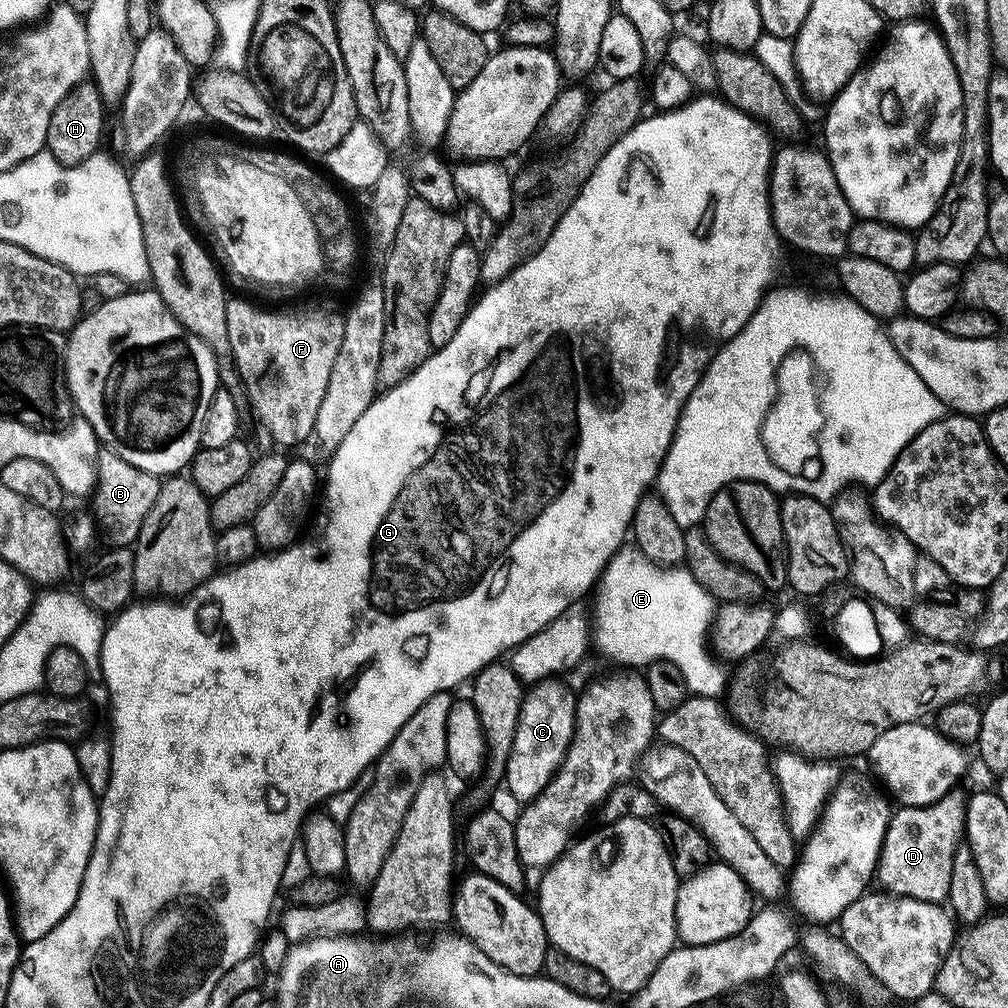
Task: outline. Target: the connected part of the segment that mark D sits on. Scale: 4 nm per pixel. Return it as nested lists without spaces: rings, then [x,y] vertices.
[[[951,790],[933,804],[920,807],[897,807],[880,848],[878,880],[889,893],[933,902],[947,901],[950,870],[956,848],[966,832],[968,806],[965,793]]]

